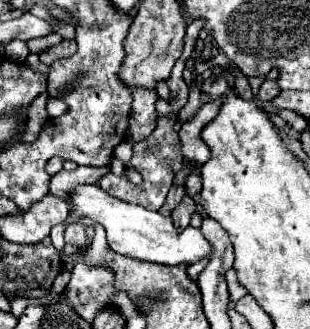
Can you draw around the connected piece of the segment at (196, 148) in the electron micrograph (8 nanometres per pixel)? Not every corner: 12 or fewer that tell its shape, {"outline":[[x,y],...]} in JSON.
{"outline":[[223,99],[205,103],[181,125],[181,153],[197,165],[211,151],[201,131],[217,117]]}

